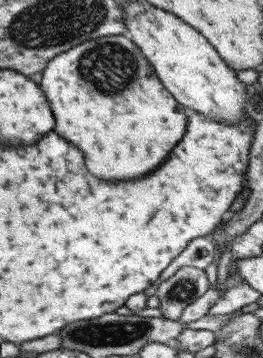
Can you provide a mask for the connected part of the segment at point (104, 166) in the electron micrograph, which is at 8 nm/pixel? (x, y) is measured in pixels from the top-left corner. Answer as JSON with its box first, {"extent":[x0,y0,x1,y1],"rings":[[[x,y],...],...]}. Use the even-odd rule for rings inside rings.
{"extent":[39,34,186,180],"rings":[[[127,34],[88,40],[58,54],[45,66],[39,85],[51,104],[55,131],[86,154],[86,166],[98,178],[130,180],[152,172],[186,132],[186,108],[172,98],[172,93],[168,94],[150,62]]]}

